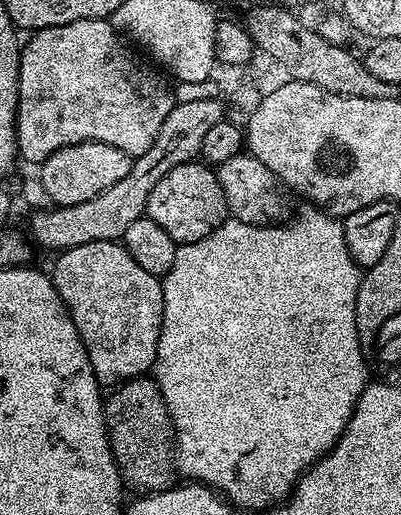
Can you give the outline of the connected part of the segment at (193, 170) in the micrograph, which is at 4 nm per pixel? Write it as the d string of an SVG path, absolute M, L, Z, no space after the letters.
M200 160L186 164L178 164L178 168L170 168L162 180L150 192L147 217L154 219L178 244L202 240L214 228L218 228L229 217L226 196L222 192L222 184L216 179L216 170Z

